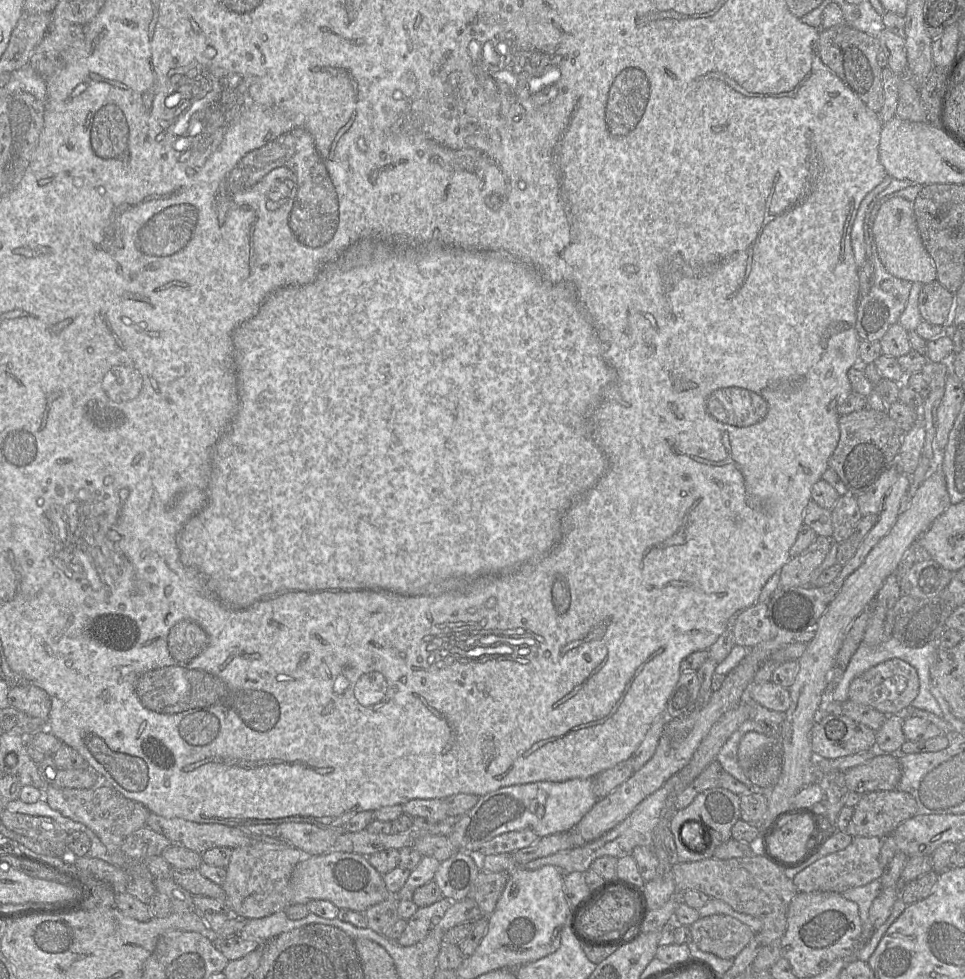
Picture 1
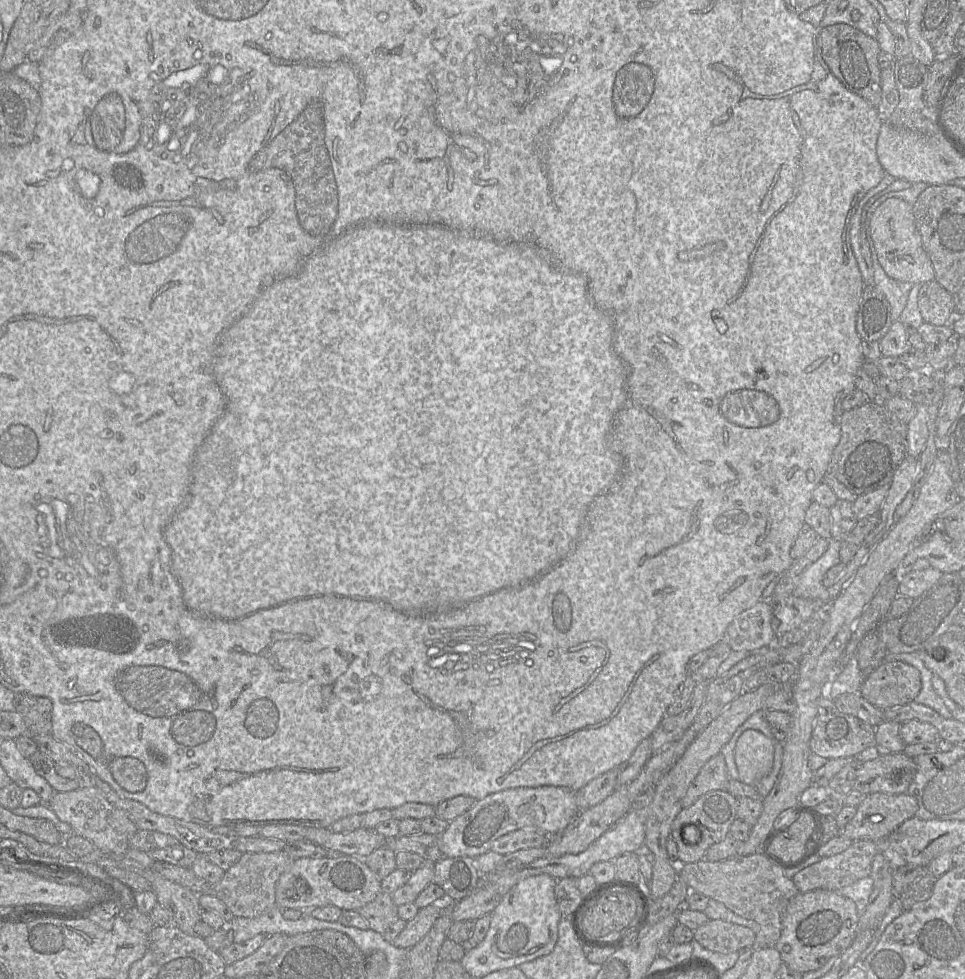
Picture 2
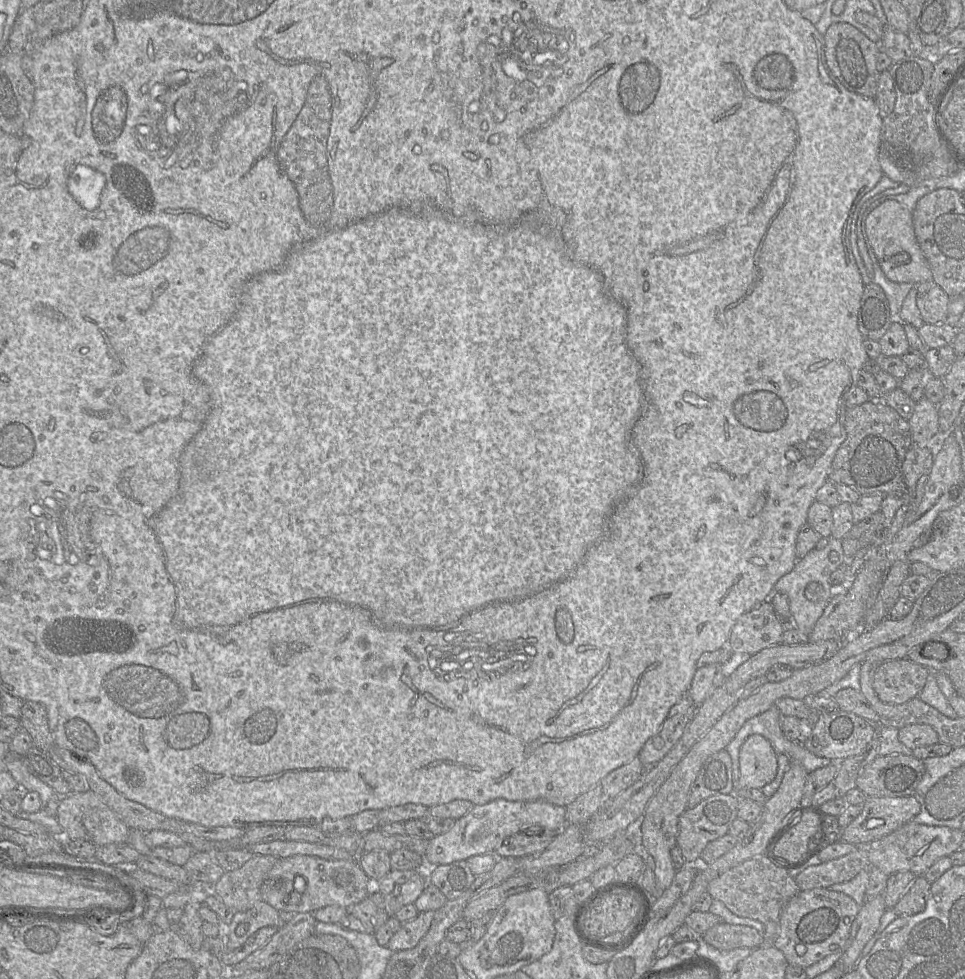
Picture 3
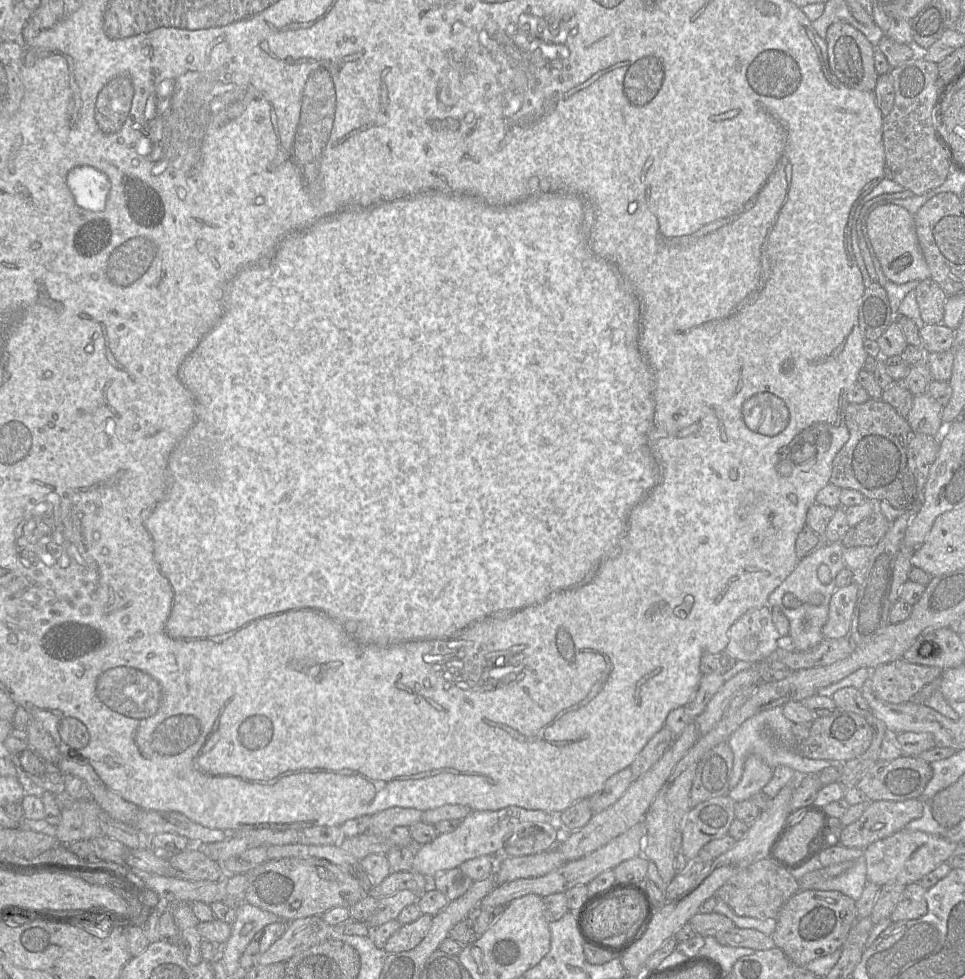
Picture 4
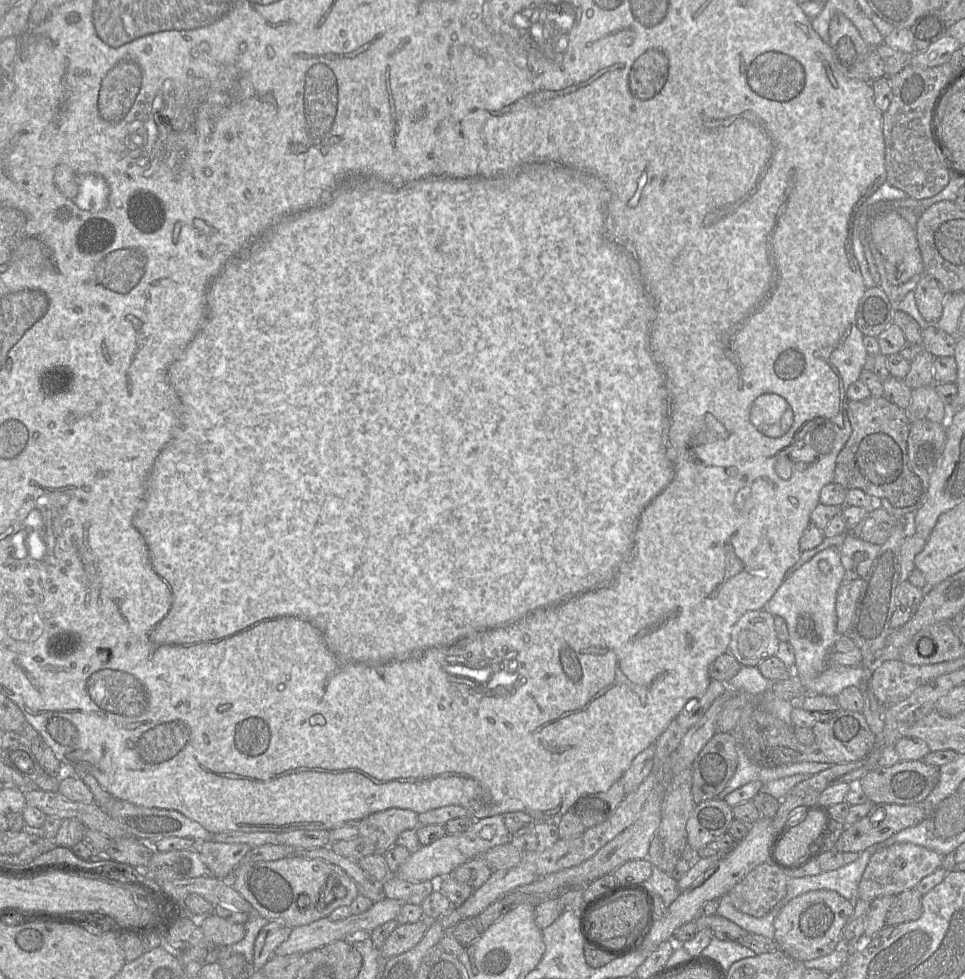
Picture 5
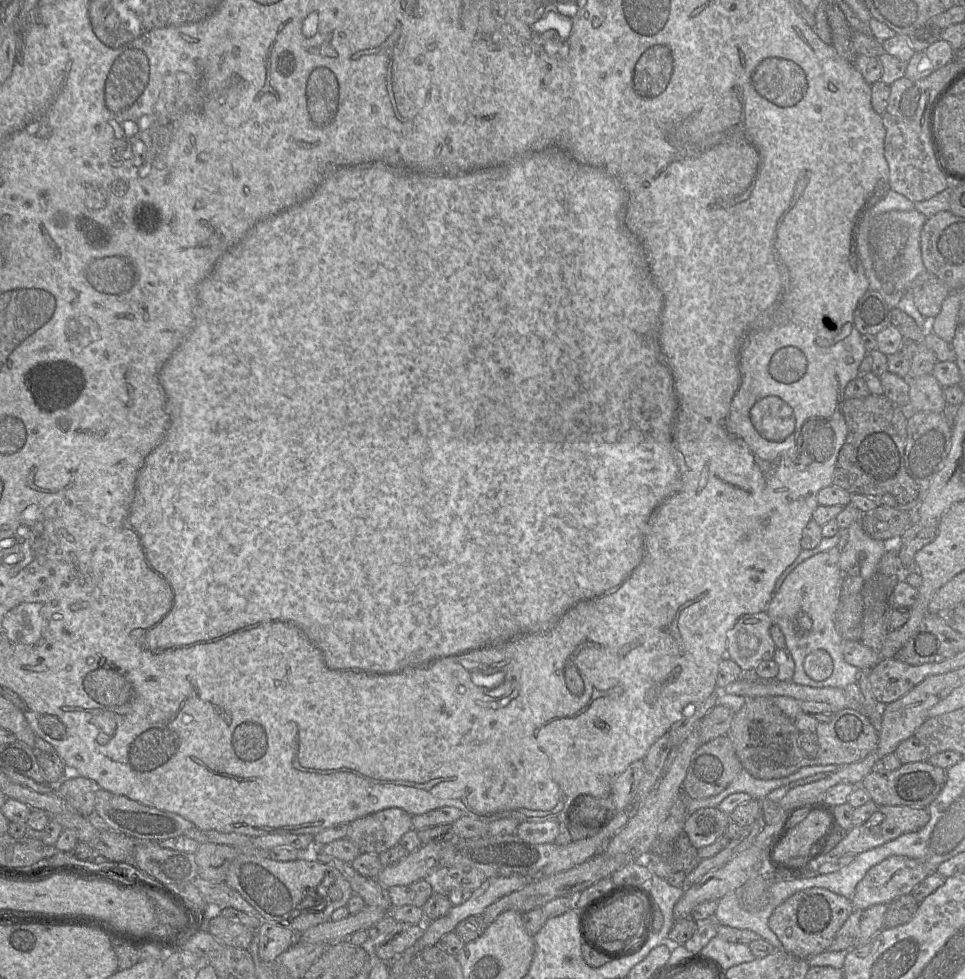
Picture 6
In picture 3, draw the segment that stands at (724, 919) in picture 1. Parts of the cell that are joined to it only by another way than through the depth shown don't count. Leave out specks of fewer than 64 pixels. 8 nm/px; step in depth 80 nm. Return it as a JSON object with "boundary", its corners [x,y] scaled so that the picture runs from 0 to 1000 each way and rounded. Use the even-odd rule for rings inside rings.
{"boundary":[[[750,941],[734,949],[727,957],[735,965],[751,971],[763,968],[783,969],[791,962],[791,955],[780,947]]]}

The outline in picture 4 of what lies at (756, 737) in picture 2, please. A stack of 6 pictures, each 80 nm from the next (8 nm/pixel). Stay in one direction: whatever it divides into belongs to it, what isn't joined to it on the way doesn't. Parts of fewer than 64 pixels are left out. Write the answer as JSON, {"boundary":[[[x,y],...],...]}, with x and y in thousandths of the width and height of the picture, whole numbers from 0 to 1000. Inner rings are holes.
{"boundary":[[[777,771],[771,778],[766,800],[755,808],[754,813],[762,819],[776,817],[779,812],[790,808],[799,797],[802,787],[789,774]]]}

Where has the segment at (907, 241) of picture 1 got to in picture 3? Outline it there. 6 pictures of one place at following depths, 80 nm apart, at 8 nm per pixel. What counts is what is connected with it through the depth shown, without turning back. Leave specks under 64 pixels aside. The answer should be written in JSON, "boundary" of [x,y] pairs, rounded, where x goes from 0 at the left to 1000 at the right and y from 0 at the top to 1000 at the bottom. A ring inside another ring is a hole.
{"boundary":[[[917,204],[898,221],[896,233],[911,271],[922,287],[953,290],[967,286],[947,238],[945,217],[939,211],[927,204]]]}

